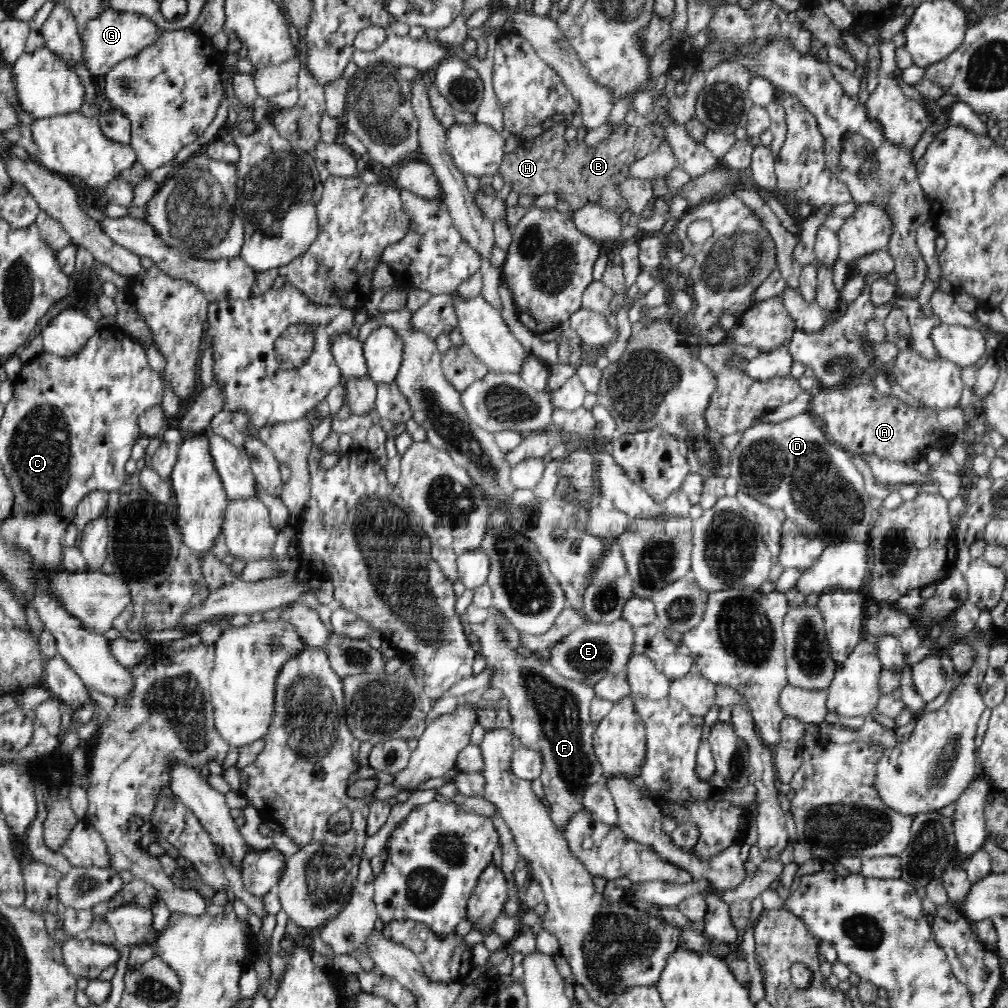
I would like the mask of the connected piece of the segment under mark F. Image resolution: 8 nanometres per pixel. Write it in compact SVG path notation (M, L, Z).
M500 613L499 615L489 614L482 624L470 623L472 634L480 642L480 652L486 659L485 668L494 669L494 675L489 681L490 687L502 691L503 701L500 705L506 704L506 711L512 717L511 733L526 748L538 751L542 757L542 781L544 794L549 804L549 815L562 832L568 825L568 820L577 812L585 808L583 805L584 790L599 781L603 781L603 769L599 765L599 759L595 757L593 737L595 728L592 725L590 717L591 703L595 698L594 684L586 686L581 682L564 678L550 664L540 661L540 654L537 651L530 651L522 646L520 641L520 632L514 628L514 625Z

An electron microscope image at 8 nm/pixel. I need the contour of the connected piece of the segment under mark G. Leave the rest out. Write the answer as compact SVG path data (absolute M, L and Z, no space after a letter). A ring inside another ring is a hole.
M106 6L98 18L84 24L79 30L79 36L82 37L82 64L92 75L108 74L118 62L150 46L159 30L158 25L146 16L116 11Z

